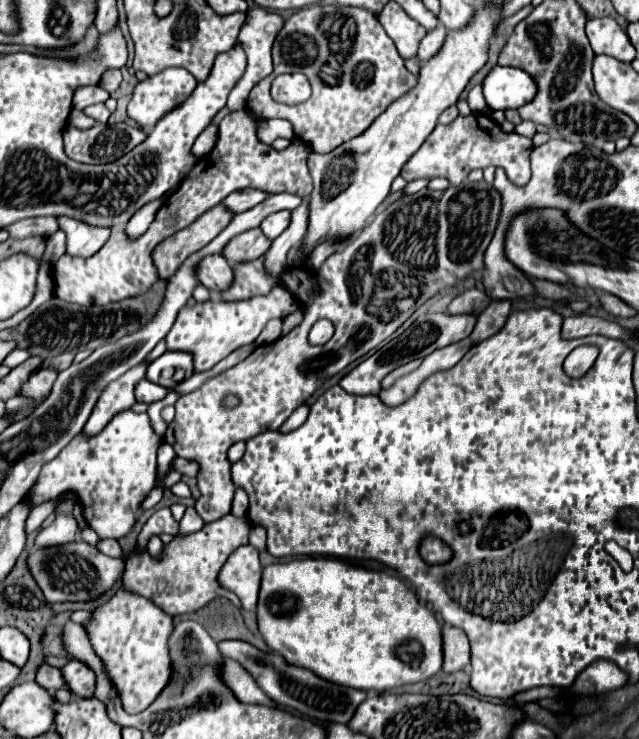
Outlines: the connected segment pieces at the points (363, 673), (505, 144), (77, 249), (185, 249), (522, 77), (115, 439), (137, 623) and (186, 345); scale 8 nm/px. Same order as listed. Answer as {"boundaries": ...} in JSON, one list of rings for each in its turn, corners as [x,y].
{"boundaries":[[[[300,558],[266,566],[262,570],[256,618],[264,642],[282,654],[288,664],[312,670],[334,684],[386,692],[402,684],[426,680],[442,668],[442,630],[434,612],[422,606],[400,578],[356,568],[343,560]]],[[[476,112],[472,116],[458,116],[450,124],[438,124],[434,132],[426,138],[426,142],[420,146],[420,150],[404,164],[402,176],[406,182],[412,182],[416,178],[448,178],[452,186],[458,186],[468,172],[476,168],[486,166],[500,166],[506,170],[510,180],[514,184],[526,184],[530,180],[530,152],[532,152],[532,140],[518,136],[516,132],[506,134],[498,128],[494,120],[488,116]]],[[[66,216],[60,218],[60,230],[66,232],[66,253],[71,256],[82,256],[82,258],[88,258],[94,252],[98,252],[106,244],[112,232],[110,228],[90,226],[86,222],[66,218]]],[[[222,204],[218,208],[212,208],[210,212],[204,212],[194,224],[182,228],[176,232],[176,236],[168,236],[158,244],[152,252],[152,260],[158,268],[158,276],[168,282],[178,266],[194,252],[202,250],[212,238],[216,238],[222,228],[232,220],[232,212],[226,210]]],[[[494,66],[482,82],[482,92],[492,110],[508,110],[528,104],[536,88],[526,72],[510,66]]],[[[124,410],[120,416],[114,416],[98,436],[84,438],[84,434],[78,434],[56,460],[44,464],[34,488],[28,492],[32,500],[27,502],[32,508],[40,502],[58,498],[64,492],[74,492],[84,508],[88,526],[100,538],[124,538],[136,522],[142,500],[154,488],[156,450],[160,442],[148,414]]],[[[120,586],[110,600],[92,610],[84,630],[96,656],[104,664],[108,680],[120,694],[122,708],[128,714],[146,710],[166,688],[172,676],[168,638],[174,632],[174,616],[166,614],[152,600],[136,596]]],[[[280,286],[266,296],[256,296],[256,298],[248,298],[240,302],[222,302],[222,300],[196,302],[194,306],[182,308],[164,342],[168,350],[192,354],[194,372],[206,372],[206,370],[212,370],[220,360],[224,360],[236,348],[252,344],[260,336],[268,320],[272,318],[282,320],[294,310],[298,310],[298,302],[286,288],[280,288]]]]}

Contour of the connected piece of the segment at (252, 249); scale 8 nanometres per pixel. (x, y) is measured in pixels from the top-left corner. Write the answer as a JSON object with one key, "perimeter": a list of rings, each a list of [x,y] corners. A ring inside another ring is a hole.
{"perimeter":[[[252,228],[250,232],[242,232],[238,236],[234,236],[226,248],[222,250],[222,254],[226,256],[226,260],[230,264],[234,262],[246,262],[246,260],[254,260],[258,256],[264,256],[270,248],[270,240],[264,236],[264,232],[260,228]]]}

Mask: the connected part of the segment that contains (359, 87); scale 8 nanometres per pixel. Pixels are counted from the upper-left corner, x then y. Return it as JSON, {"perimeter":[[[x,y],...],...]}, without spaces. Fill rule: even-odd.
{"perimeter":[[[314,4],[298,10],[278,32],[272,58],[274,72],[252,88],[246,106],[264,120],[284,118],[292,122],[295,136],[320,154],[332,152],[340,144],[366,132],[378,114],[382,114],[396,98],[404,96],[416,84],[416,76],[406,70],[392,38],[384,32],[378,18],[366,8]],[[326,14],[336,14],[334,32],[322,26],[322,18]],[[284,72],[306,74],[312,86],[310,100],[296,106],[286,106],[268,96],[272,80]]]}

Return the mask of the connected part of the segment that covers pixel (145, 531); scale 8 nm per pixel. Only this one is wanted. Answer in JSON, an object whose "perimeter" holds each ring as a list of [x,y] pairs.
{"perimeter":[[[162,508],[162,510],[154,512],[154,514],[152,514],[152,518],[150,518],[142,528],[137,538],[135,550],[136,552],[146,550],[148,540],[153,535],[160,536],[162,532],[166,532],[166,534],[176,536],[176,534],[178,534],[178,530],[180,530],[180,524],[172,518],[170,508]]]}

